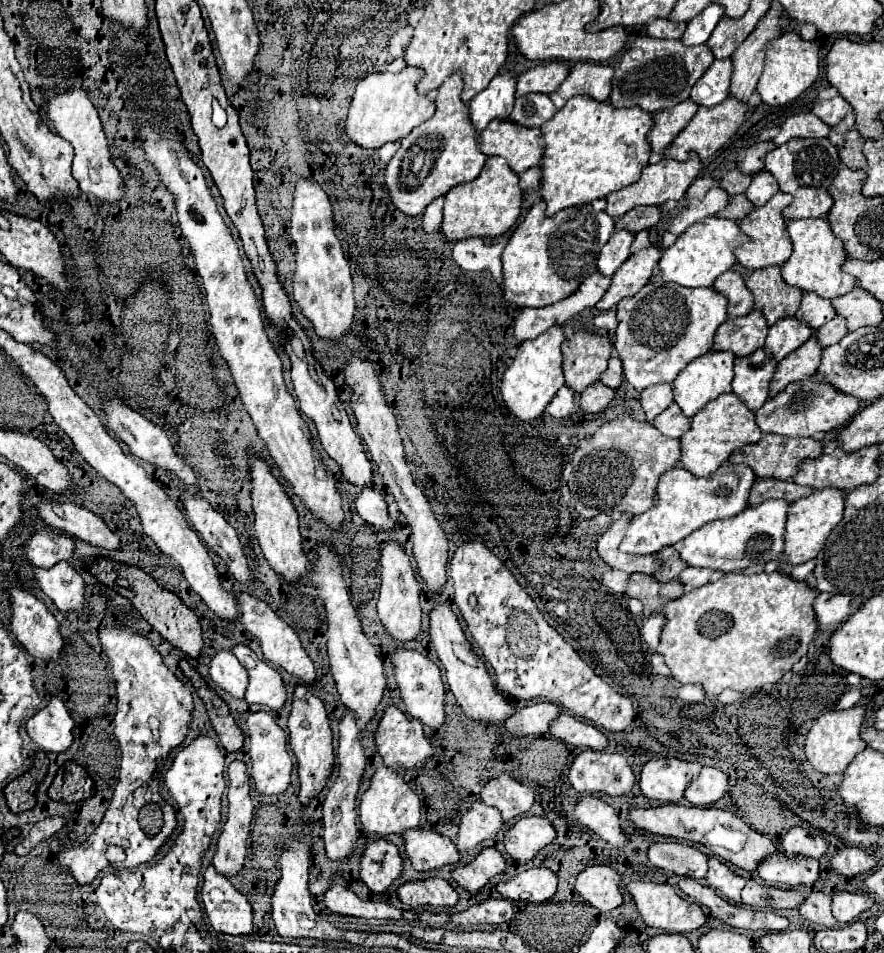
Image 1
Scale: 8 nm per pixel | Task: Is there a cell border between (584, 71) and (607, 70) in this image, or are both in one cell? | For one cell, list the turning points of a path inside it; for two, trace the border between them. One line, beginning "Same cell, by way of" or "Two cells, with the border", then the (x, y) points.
Same cell, by way of (595, 71)

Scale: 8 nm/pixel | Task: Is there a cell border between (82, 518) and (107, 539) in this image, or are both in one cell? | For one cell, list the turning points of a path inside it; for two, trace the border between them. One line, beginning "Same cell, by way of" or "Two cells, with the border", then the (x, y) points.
Same cell, by way of (97, 525)

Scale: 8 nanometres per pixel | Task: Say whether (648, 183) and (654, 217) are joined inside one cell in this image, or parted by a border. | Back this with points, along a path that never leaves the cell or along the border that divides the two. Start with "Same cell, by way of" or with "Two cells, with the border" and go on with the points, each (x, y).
Two cells, with the border (616, 219), (621, 218), (621, 216), (628, 214), (630, 211), (632, 211), (632, 209), (638, 208), (639, 206), (660, 207)

